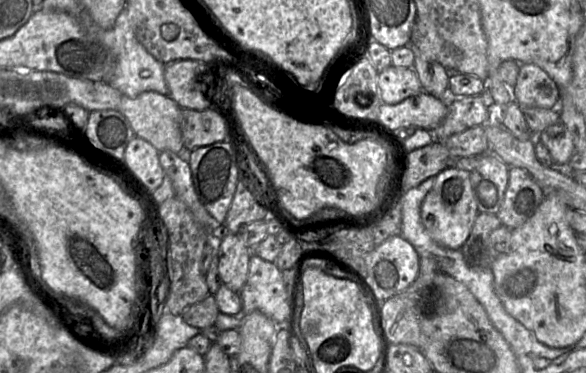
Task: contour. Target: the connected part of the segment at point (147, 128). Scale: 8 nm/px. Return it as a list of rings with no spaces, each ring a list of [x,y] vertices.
[[[145,91],[135,98],[122,95],[118,110],[126,117],[137,137],[149,142],[158,151],[179,153],[183,148],[181,108],[169,96]]]

